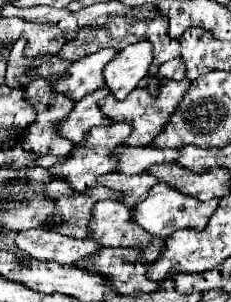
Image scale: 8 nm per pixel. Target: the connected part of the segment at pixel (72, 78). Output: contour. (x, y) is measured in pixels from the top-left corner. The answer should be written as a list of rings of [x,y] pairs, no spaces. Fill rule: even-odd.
[[[100,49],[68,67],[68,75],[64,79],[52,79],[52,89],[72,97],[72,101],[80,101],[88,93],[104,87],[102,69],[118,51]]]

